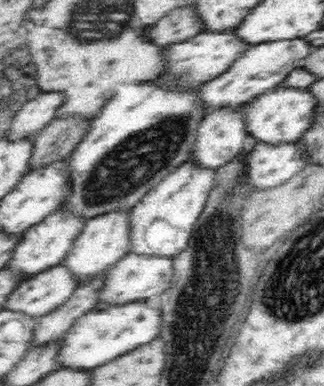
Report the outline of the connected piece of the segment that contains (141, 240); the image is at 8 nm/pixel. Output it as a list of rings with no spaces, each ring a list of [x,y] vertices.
[[[186,161],[166,174],[131,209],[130,251],[138,254],[160,254],[174,257],[188,243],[192,226],[200,215],[208,194],[215,184],[216,170],[195,161]]]

